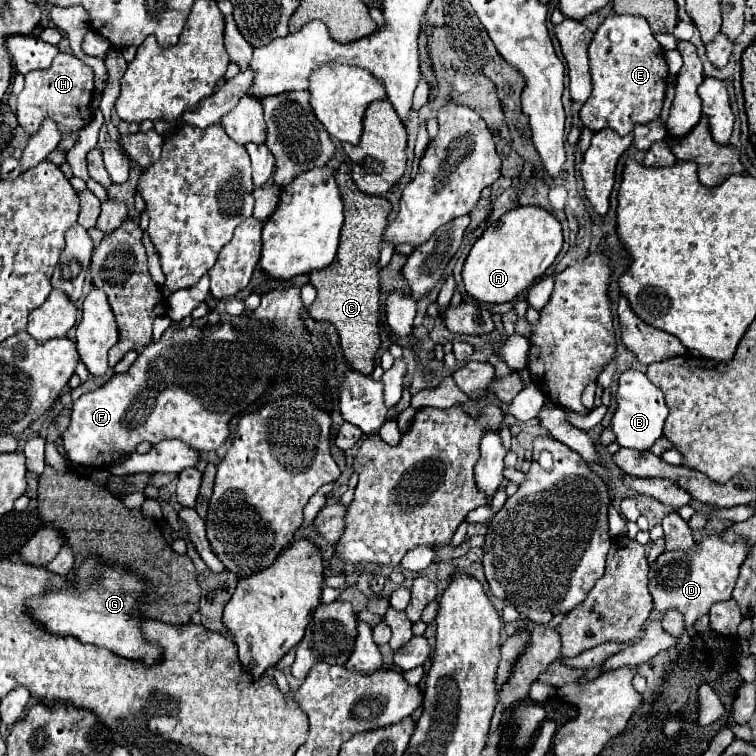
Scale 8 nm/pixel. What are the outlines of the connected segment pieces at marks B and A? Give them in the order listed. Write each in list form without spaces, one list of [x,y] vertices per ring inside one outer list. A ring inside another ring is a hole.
[[[629,369],[619,377],[619,389],[617,389],[617,411],[611,421],[611,429],[617,435],[617,441],[621,447],[637,449],[637,451],[649,451],[653,443],[663,437],[663,423],[667,419],[667,405],[663,399],[663,393],[659,387],[655,387],[645,373]]]
[[[527,205],[507,211],[475,241],[463,267],[465,291],[483,303],[505,303],[525,293],[555,261],[563,245],[561,223],[543,207]]]

